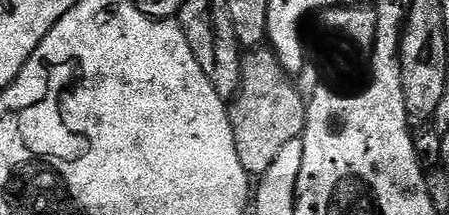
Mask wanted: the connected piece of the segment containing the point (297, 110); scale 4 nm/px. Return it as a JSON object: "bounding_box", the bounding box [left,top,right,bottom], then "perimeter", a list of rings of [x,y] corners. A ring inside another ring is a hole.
{"bounding_box":[228,45,307,177],"perimeter":[[[263,45],[257,49],[250,49],[243,54],[242,84],[229,104],[228,110],[236,137],[236,154],[240,157],[240,165],[244,165],[244,169],[252,177],[263,175],[272,166],[272,161],[276,161],[276,156],[284,149],[284,145],[288,145],[288,141],[302,138],[302,130],[306,124],[307,100],[304,95],[302,99],[301,93],[294,88],[294,83],[295,80],[283,70],[280,61],[269,46]]]}

